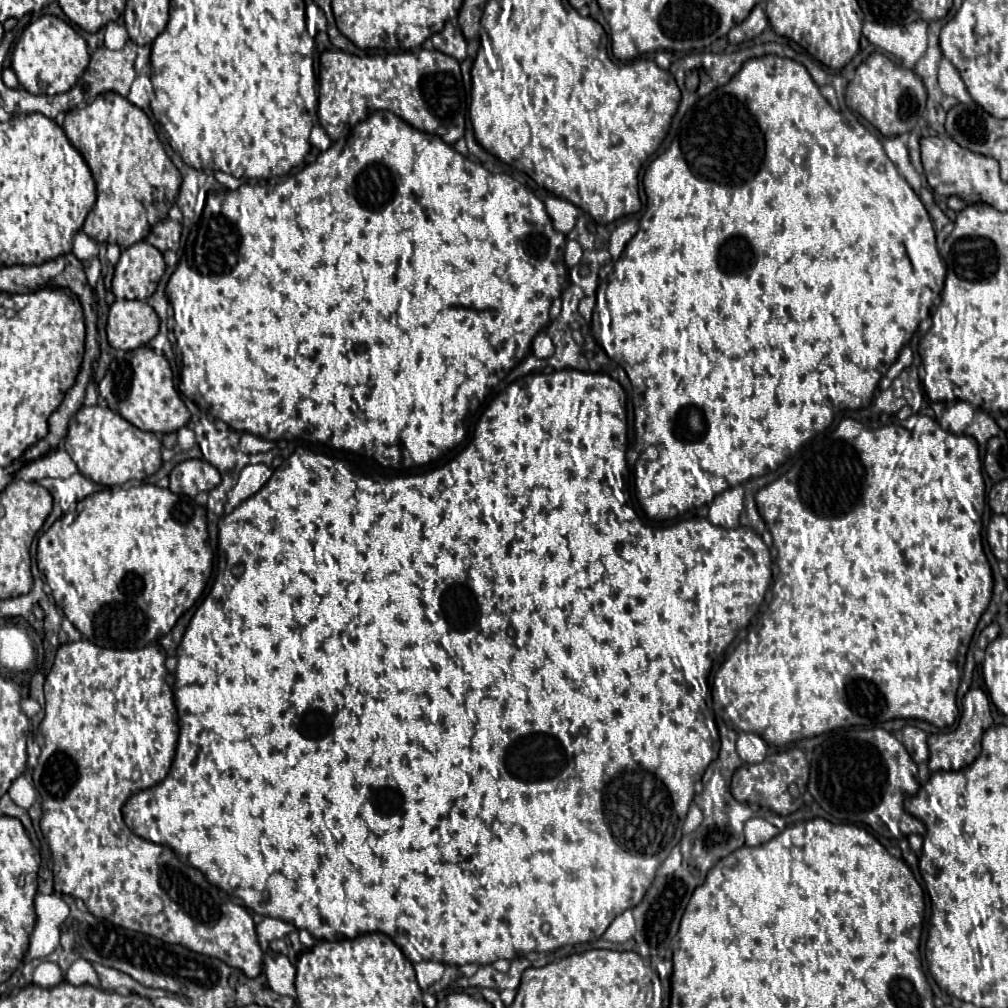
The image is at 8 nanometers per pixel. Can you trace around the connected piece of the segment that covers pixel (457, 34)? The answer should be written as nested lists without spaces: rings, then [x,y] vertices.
[[[447,23],[443,31],[435,33],[435,37],[431,37],[431,41],[437,51],[447,53],[447,55],[455,57],[457,61],[463,61],[467,57],[467,41],[465,41],[461,29],[451,23]]]

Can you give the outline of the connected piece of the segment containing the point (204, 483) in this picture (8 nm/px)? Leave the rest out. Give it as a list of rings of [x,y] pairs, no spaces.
[[[187,459],[173,467],[169,489],[179,495],[195,497],[201,491],[211,491],[221,483],[219,471],[203,459]]]

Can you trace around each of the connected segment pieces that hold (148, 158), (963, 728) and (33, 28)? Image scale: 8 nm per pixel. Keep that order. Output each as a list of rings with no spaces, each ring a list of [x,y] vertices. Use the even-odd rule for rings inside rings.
[[[103,93],[87,107],[75,107],[65,115],[63,131],[71,145],[87,161],[97,183],[97,203],[83,223],[83,231],[99,243],[117,243],[121,249],[143,241],[150,233],[147,217],[163,217],[175,203],[181,173],[167,157],[151,119],[125,97]]]
[[[969,689],[963,697],[963,713],[957,729],[951,733],[929,737],[929,751],[931,751],[929,769],[961,769],[973,763],[975,757],[981,753],[981,737],[991,723],[993,723],[993,717],[991,717],[987,695],[981,689]]]
[[[43,15],[21,33],[13,49],[11,67],[21,87],[27,89],[29,93],[39,93],[37,77],[41,77],[43,81],[51,83],[51,95],[55,95],[55,93],[65,93],[67,89],[71,89],[77,83],[77,79],[83,75],[87,63],[89,63],[89,53],[87,53],[85,39],[77,35],[75,29],[67,25],[65,21],[53,15]]]

